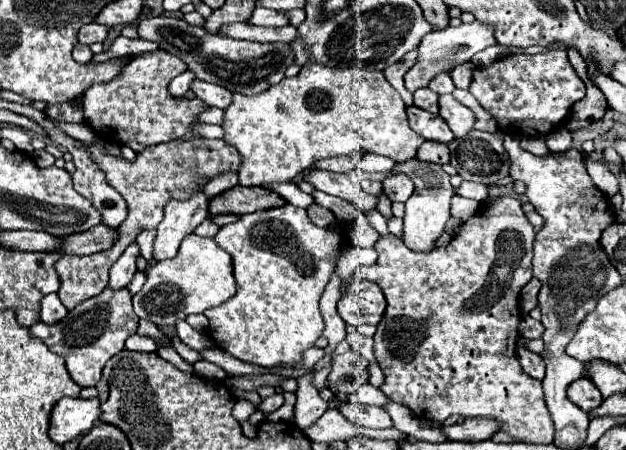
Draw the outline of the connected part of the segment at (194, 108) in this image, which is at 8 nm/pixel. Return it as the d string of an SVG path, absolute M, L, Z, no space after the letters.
M163 50L133 58L111 82L91 86L89 92L83 94L85 120L97 138L125 144L135 152L143 152L147 146L161 142L199 138L199 134L193 132L193 126L197 124L197 116L205 112L209 104L199 98L189 100L185 96L171 96L167 88L183 70L187 70L187 64Z

